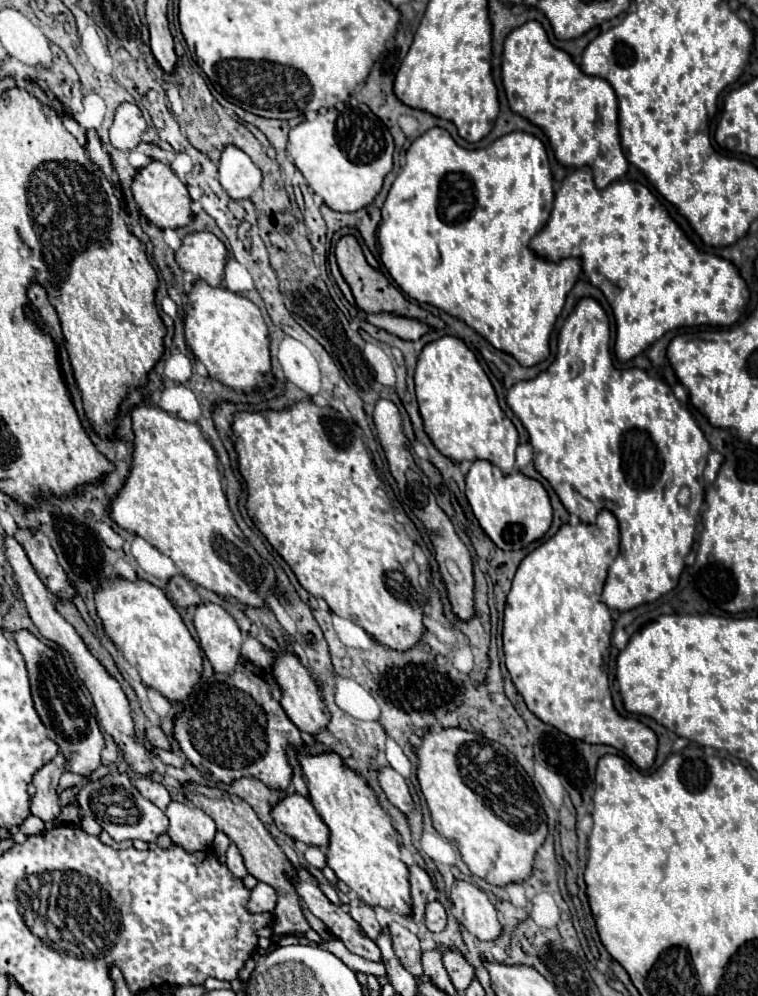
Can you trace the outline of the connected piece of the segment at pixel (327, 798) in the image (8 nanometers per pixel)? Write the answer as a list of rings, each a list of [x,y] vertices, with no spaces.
[[[333,752],[319,756],[299,754],[299,762],[309,784],[311,802],[331,830],[329,846],[325,850],[327,866],[365,904],[411,916],[413,902],[409,892],[409,870],[401,860],[397,830],[393,828],[389,814],[377,804],[373,790],[361,776],[345,768],[343,760]]]

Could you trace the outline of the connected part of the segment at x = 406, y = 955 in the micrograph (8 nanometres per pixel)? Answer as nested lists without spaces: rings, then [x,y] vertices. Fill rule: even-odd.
[[[397,922],[389,924],[389,934],[391,934],[391,940],[393,940],[395,956],[399,958],[403,968],[409,970],[415,978],[423,976],[423,966],[421,966],[421,954],[423,952],[421,952],[421,946],[419,946],[419,938]]]

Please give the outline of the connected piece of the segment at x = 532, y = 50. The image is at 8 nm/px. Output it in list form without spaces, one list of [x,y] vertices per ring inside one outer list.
[[[537,20],[525,22],[505,38],[501,76],[511,110],[543,128],[563,166],[591,166],[597,188],[609,186],[627,172],[629,162],[619,142],[615,90],[607,80],[585,74],[565,50],[555,48]]]

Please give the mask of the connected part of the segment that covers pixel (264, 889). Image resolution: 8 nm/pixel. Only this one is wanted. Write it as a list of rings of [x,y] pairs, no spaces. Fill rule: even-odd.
[[[257,882],[257,886],[251,890],[249,910],[251,912],[273,912],[275,902],[277,902],[275,890],[265,882]]]

